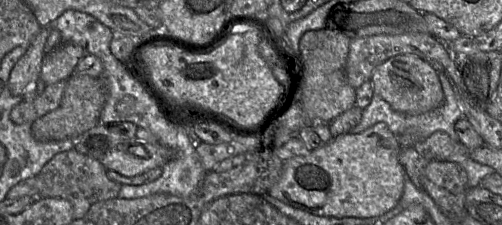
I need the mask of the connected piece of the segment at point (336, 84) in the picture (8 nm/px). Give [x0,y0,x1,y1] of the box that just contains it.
[297,28,356,124]

